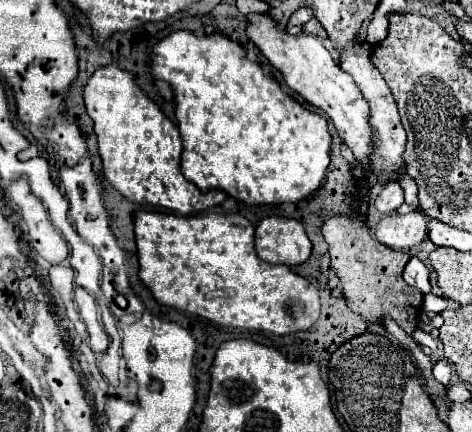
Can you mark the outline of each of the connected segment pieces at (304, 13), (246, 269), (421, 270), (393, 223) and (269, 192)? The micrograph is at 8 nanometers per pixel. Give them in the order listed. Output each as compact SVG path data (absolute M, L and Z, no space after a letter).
M298 8L298 10L290 16L288 26L304 26L312 16L314 16L314 12L312 12L310 8Z
M136 212L134 232L140 260L140 280L150 288L158 304L174 306L220 326L268 330L280 336L308 330L318 322L318 290L288 266L260 260L254 252L254 226L240 214L206 212L200 216L176 216L160 212Z
M412 256L404 268L404 280L418 288L422 294L428 294L430 292L430 272L428 268L424 266L422 260L418 260L416 256Z
M388 214L376 226L376 240L394 250L410 250L426 240L426 222L420 214Z
M176 30L172 34L168 34L164 40L160 40L154 48L152 48L152 62L150 62L150 70L152 76L156 80L164 80L170 84L174 98L176 98L176 120L178 120L178 128L180 128L180 136L184 140L184 152L182 152L182 174L186 176L186 180L194 182L202 192L212 190L212 188L220 188L226 190L232 198L242 200L246 204L280 204L280 202L300 202L302 198L310 196L314 190L318 190L326 168L330 164L330 144L332 144L332 136L328 132L328 120L312 110L308 110L306 106L302 106L300 102L296 102L292 96L288 96L278 82L270 80L262 68L256 62L250 62L244 56L244 50L240 44L236 44L234 40L226 38L224 34L210 34L210 36L196 36L190 30Z

